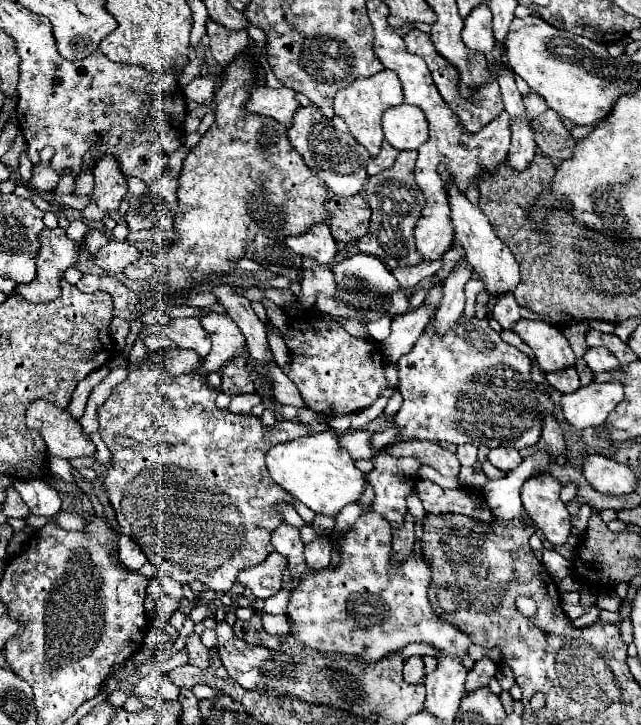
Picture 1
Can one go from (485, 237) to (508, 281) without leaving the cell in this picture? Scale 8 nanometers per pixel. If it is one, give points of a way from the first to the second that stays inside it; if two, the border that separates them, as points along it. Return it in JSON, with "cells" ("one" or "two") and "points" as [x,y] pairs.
{"cells":"one","points":[[493,261]]}

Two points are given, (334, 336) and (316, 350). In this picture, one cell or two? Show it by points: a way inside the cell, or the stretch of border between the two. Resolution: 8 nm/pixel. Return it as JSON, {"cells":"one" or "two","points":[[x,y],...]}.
{"cells":"one","points":[[324,345]]}

